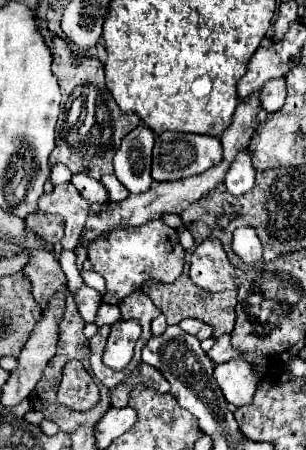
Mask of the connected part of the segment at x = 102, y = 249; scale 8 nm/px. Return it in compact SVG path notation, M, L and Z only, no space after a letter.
M153 220L137 228L113 228L107 236L93 240L89 246L89 260L93 270L105 278L107 288L103 302L119 304L131 292L141 290L149 280L165 284L175 282L185 266L185 248L179 244L175 228L167 226L163 220Z

